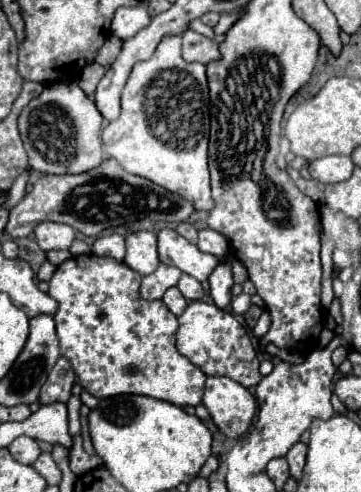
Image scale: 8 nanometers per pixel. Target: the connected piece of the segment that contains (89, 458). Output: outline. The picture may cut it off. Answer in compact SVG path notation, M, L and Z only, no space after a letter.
M76 436L73 440L74 445L70 452L69 459L70 468L77 476L81 476L101 466L102 461L96 454L90 455L83 449L83 440L80 436Z

